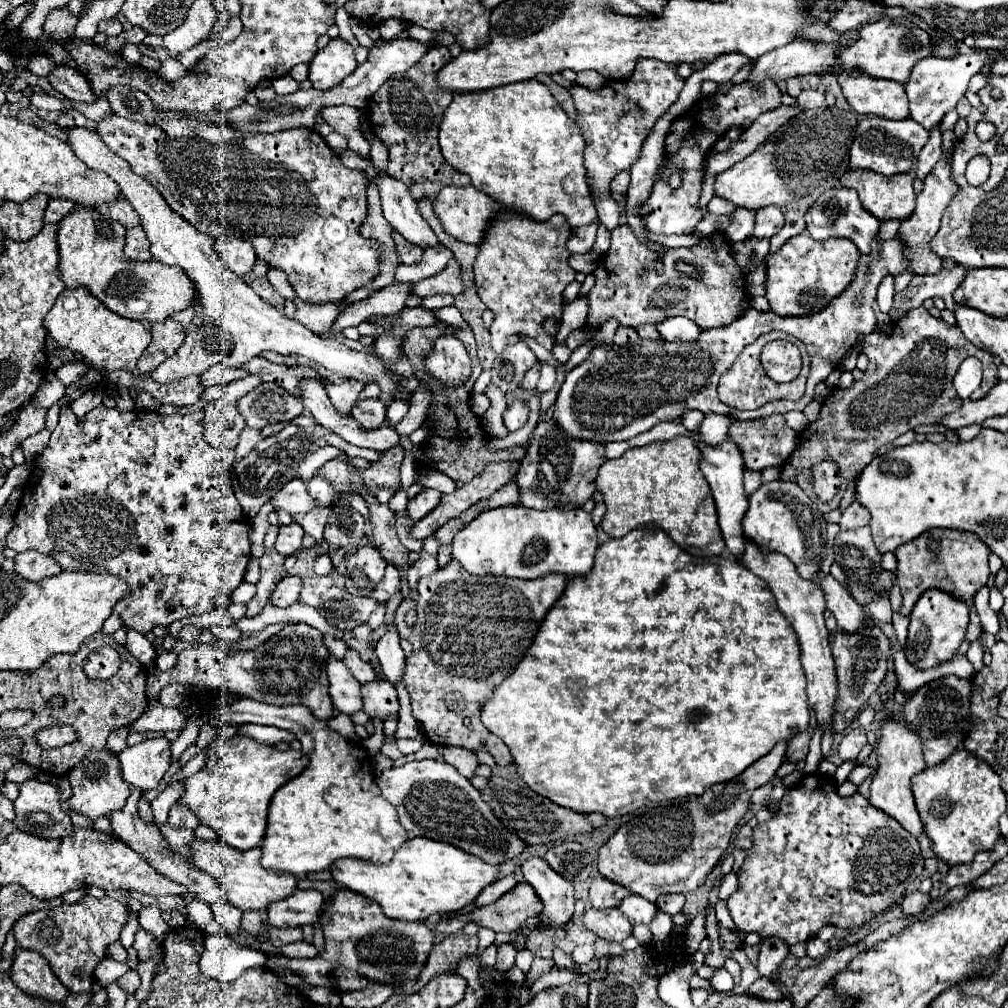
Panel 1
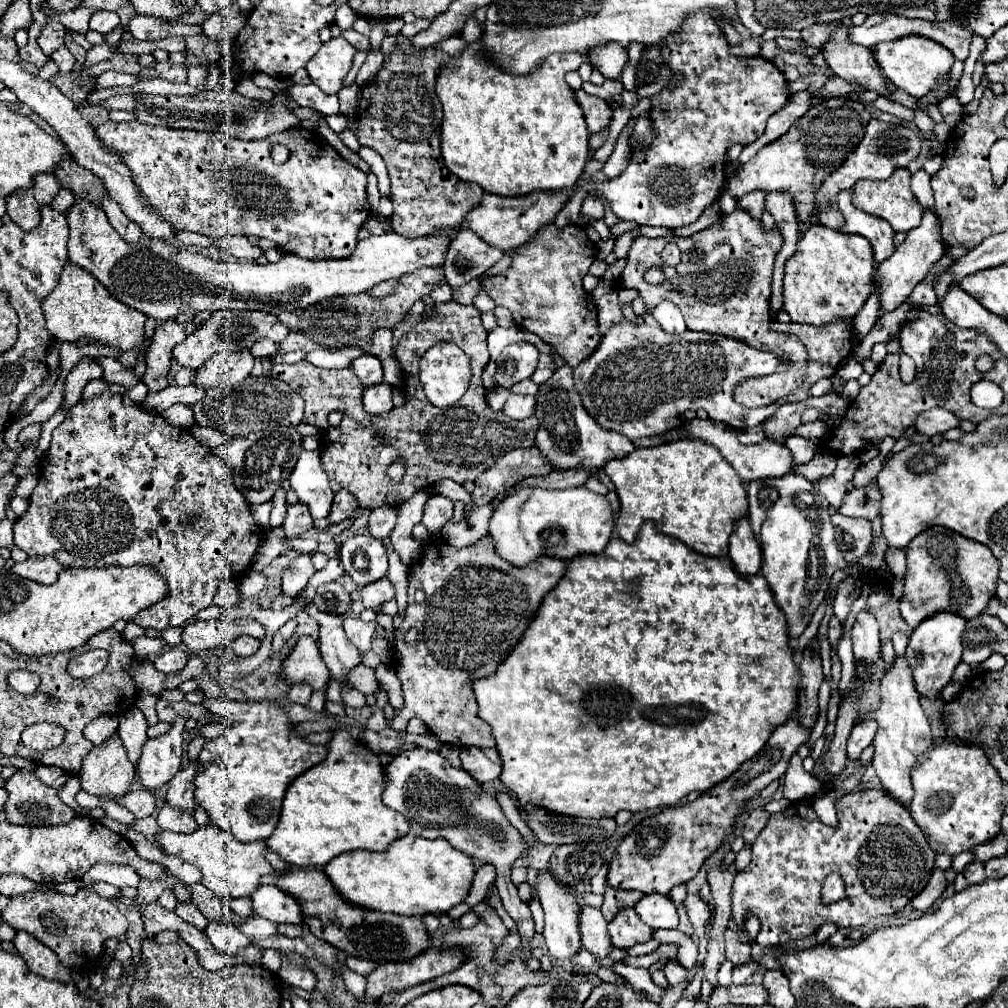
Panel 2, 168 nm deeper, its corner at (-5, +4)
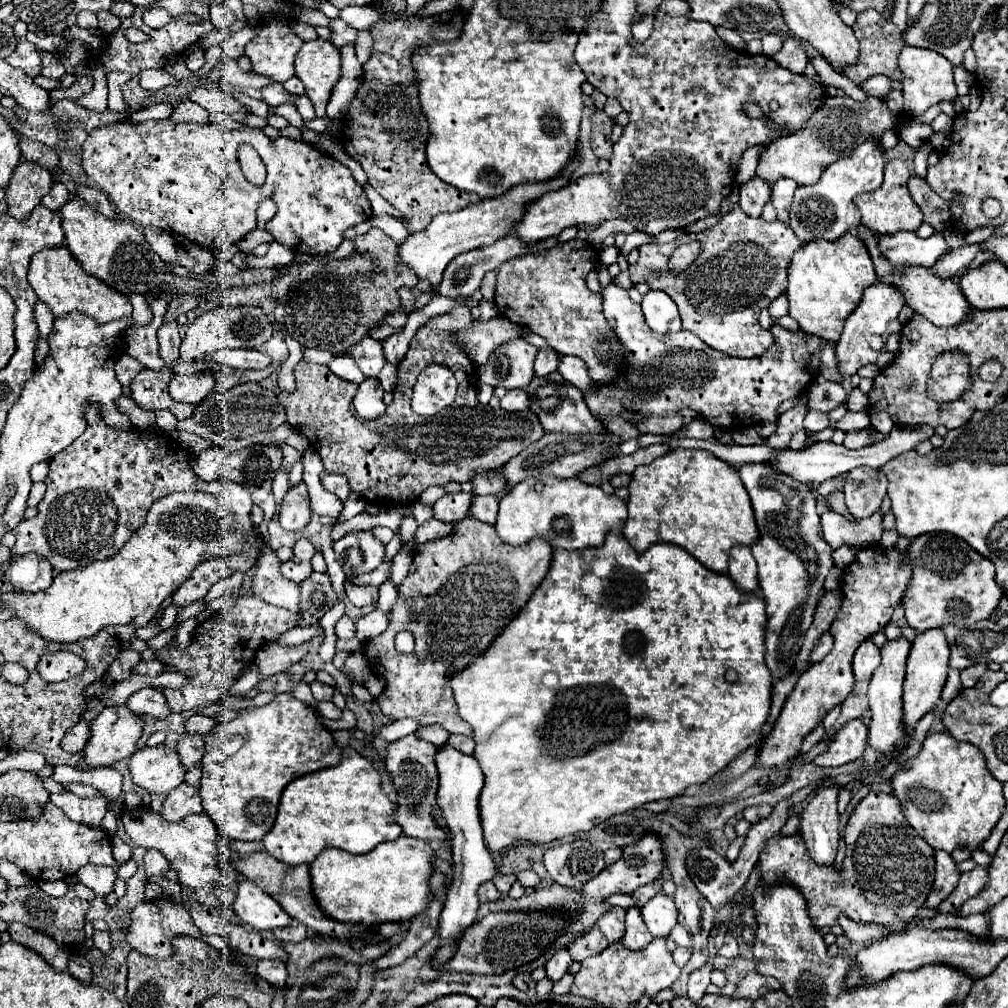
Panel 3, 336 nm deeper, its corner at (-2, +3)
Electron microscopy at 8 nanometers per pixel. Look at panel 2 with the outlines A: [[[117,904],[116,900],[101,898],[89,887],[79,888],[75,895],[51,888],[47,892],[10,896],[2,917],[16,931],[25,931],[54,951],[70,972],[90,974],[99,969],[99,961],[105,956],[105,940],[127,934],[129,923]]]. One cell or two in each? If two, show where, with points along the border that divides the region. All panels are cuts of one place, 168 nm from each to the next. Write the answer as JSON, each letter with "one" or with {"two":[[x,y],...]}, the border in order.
{"A":"one"}

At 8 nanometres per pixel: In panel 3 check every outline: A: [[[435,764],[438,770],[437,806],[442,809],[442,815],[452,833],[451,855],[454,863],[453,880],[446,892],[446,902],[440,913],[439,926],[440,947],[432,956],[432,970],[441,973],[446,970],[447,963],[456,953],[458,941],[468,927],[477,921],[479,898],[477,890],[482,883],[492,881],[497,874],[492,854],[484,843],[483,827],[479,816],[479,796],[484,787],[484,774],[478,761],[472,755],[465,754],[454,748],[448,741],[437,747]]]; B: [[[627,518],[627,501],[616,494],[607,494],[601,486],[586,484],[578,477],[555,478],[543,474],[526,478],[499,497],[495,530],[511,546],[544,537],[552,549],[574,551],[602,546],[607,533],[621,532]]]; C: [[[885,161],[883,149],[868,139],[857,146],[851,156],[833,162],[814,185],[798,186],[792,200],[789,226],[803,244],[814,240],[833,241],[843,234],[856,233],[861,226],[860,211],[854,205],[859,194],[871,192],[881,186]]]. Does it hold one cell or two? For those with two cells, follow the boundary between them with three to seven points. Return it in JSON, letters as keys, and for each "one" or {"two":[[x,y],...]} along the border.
{"A":"one","B":"one","C":"one"}

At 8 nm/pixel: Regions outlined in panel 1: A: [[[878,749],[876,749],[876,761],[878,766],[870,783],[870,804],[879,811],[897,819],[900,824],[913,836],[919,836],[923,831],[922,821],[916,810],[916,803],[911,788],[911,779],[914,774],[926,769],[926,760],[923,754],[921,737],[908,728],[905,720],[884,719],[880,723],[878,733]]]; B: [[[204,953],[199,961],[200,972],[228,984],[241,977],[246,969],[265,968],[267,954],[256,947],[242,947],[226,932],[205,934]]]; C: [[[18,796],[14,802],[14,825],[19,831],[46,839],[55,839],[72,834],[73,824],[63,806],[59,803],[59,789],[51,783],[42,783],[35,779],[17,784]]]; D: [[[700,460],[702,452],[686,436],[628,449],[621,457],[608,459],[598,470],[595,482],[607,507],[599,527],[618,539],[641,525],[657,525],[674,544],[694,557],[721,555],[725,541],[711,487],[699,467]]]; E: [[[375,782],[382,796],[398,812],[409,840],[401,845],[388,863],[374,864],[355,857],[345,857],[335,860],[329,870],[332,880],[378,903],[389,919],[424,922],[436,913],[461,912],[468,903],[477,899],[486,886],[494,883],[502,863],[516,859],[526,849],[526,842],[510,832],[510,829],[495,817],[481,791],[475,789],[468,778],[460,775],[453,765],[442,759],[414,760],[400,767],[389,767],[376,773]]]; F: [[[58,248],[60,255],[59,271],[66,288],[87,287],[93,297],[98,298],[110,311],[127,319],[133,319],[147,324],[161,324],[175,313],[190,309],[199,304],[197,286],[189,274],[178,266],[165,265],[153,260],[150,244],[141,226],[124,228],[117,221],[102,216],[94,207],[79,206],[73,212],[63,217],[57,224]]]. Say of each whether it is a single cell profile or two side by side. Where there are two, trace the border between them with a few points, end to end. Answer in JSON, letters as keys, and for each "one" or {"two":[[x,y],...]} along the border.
{"A":"one","B":"one","C":"one","D":"one","E":{"two":[[409,838],[421,836],[447,842],[474,855],[478,859],[498,866]]},"F":{"two":[[125,228],[123,253],[131,259],[153,260]]}}

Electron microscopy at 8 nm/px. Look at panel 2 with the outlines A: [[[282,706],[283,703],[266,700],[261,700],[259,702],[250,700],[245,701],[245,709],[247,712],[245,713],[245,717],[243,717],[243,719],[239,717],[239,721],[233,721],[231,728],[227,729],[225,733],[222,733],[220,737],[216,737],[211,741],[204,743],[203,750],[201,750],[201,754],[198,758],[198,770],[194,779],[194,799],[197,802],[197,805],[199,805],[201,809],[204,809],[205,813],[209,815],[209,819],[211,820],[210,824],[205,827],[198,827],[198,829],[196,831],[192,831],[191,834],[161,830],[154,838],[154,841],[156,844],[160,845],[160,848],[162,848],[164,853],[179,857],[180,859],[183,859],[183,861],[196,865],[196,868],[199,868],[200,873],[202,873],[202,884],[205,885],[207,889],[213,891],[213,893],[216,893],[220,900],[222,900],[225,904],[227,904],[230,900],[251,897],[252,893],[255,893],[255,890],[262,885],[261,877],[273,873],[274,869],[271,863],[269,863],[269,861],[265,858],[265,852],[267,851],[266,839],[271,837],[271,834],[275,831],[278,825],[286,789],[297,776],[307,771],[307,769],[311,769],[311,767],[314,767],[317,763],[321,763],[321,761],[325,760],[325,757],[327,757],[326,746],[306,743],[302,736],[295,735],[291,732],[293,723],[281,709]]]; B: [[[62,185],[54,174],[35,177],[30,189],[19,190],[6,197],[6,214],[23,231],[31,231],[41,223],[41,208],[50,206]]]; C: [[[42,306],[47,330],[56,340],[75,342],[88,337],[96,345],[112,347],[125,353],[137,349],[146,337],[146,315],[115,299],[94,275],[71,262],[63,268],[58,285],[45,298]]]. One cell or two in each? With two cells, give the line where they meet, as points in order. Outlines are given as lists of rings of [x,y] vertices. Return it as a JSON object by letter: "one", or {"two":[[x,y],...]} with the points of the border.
{"A":{"two":[[210,824],[212,823],[227,830],[243,842],[265,841]]},"B":"one","C":"one"}

